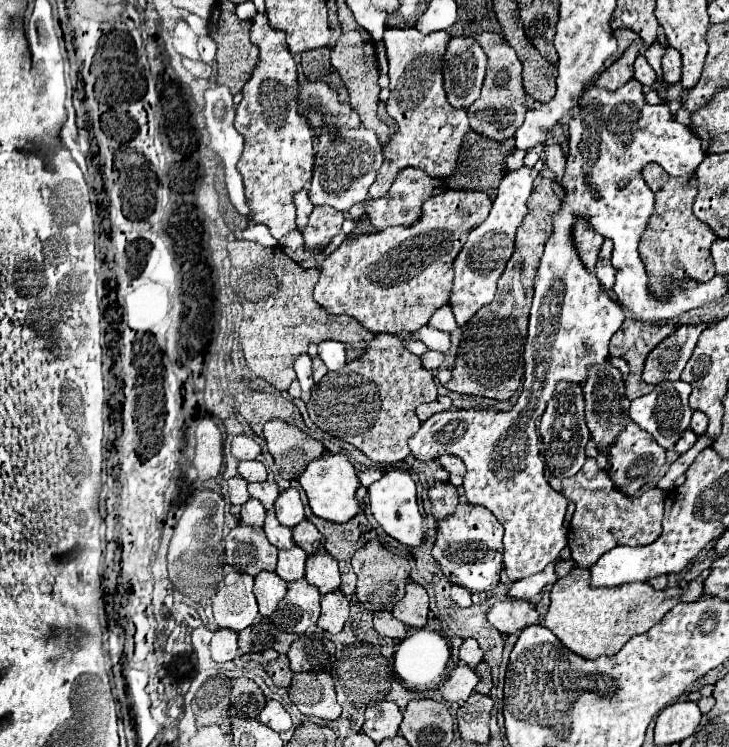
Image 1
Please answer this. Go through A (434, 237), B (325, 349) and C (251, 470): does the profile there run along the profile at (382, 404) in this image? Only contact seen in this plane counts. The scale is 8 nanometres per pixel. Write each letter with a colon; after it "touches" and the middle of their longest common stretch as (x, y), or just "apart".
A: touches (389, 333)
B: touches (338, 368)
C: apart

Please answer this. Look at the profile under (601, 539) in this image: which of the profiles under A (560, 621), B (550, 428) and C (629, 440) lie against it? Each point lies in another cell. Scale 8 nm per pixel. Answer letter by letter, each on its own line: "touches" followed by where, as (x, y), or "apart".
A: touches (581, 567)
B: touches (573, 475)
C: touches (614, 486)

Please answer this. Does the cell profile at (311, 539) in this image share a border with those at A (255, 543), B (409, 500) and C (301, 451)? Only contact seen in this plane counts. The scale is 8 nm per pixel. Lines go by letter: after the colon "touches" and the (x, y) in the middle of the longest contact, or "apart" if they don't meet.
A: apart
B: apart
C: apart

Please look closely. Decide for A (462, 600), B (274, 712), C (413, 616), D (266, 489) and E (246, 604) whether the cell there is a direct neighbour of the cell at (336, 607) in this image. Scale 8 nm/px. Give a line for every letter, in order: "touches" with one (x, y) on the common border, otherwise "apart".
A: apart
B: apart
C: apart
D: apart
E: apart

